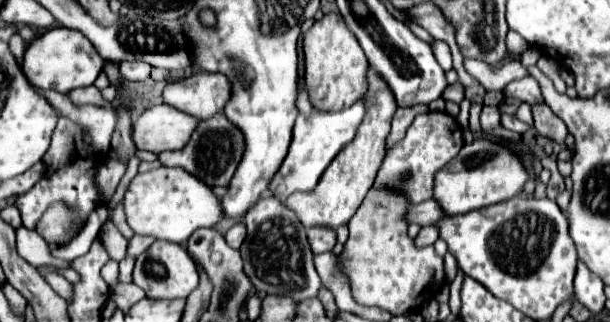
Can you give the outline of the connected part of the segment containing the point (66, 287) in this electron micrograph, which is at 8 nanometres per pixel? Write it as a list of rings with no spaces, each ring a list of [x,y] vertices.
[[[46,273],[44,279],[46,279],[46,283],[50,283],[50,287],[54,287],[64,299],[70,297],[70,293],[72,293],[72,283],[68,283],[62,275],[58,275],[58,273]]]

